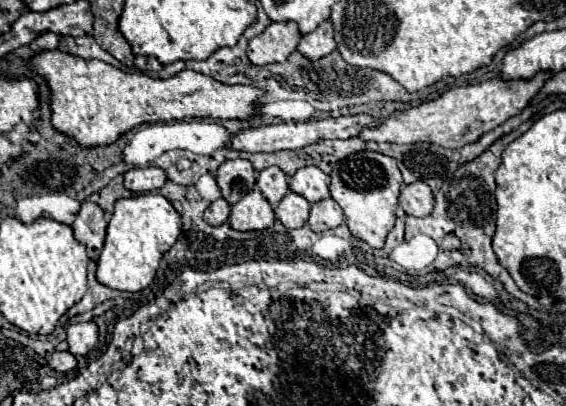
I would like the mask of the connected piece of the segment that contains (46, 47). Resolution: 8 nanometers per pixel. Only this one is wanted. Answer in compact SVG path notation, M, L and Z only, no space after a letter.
M44 33L30 43L30 49L32 51L54 51L58 49L58 39L60 37L56 33Z

